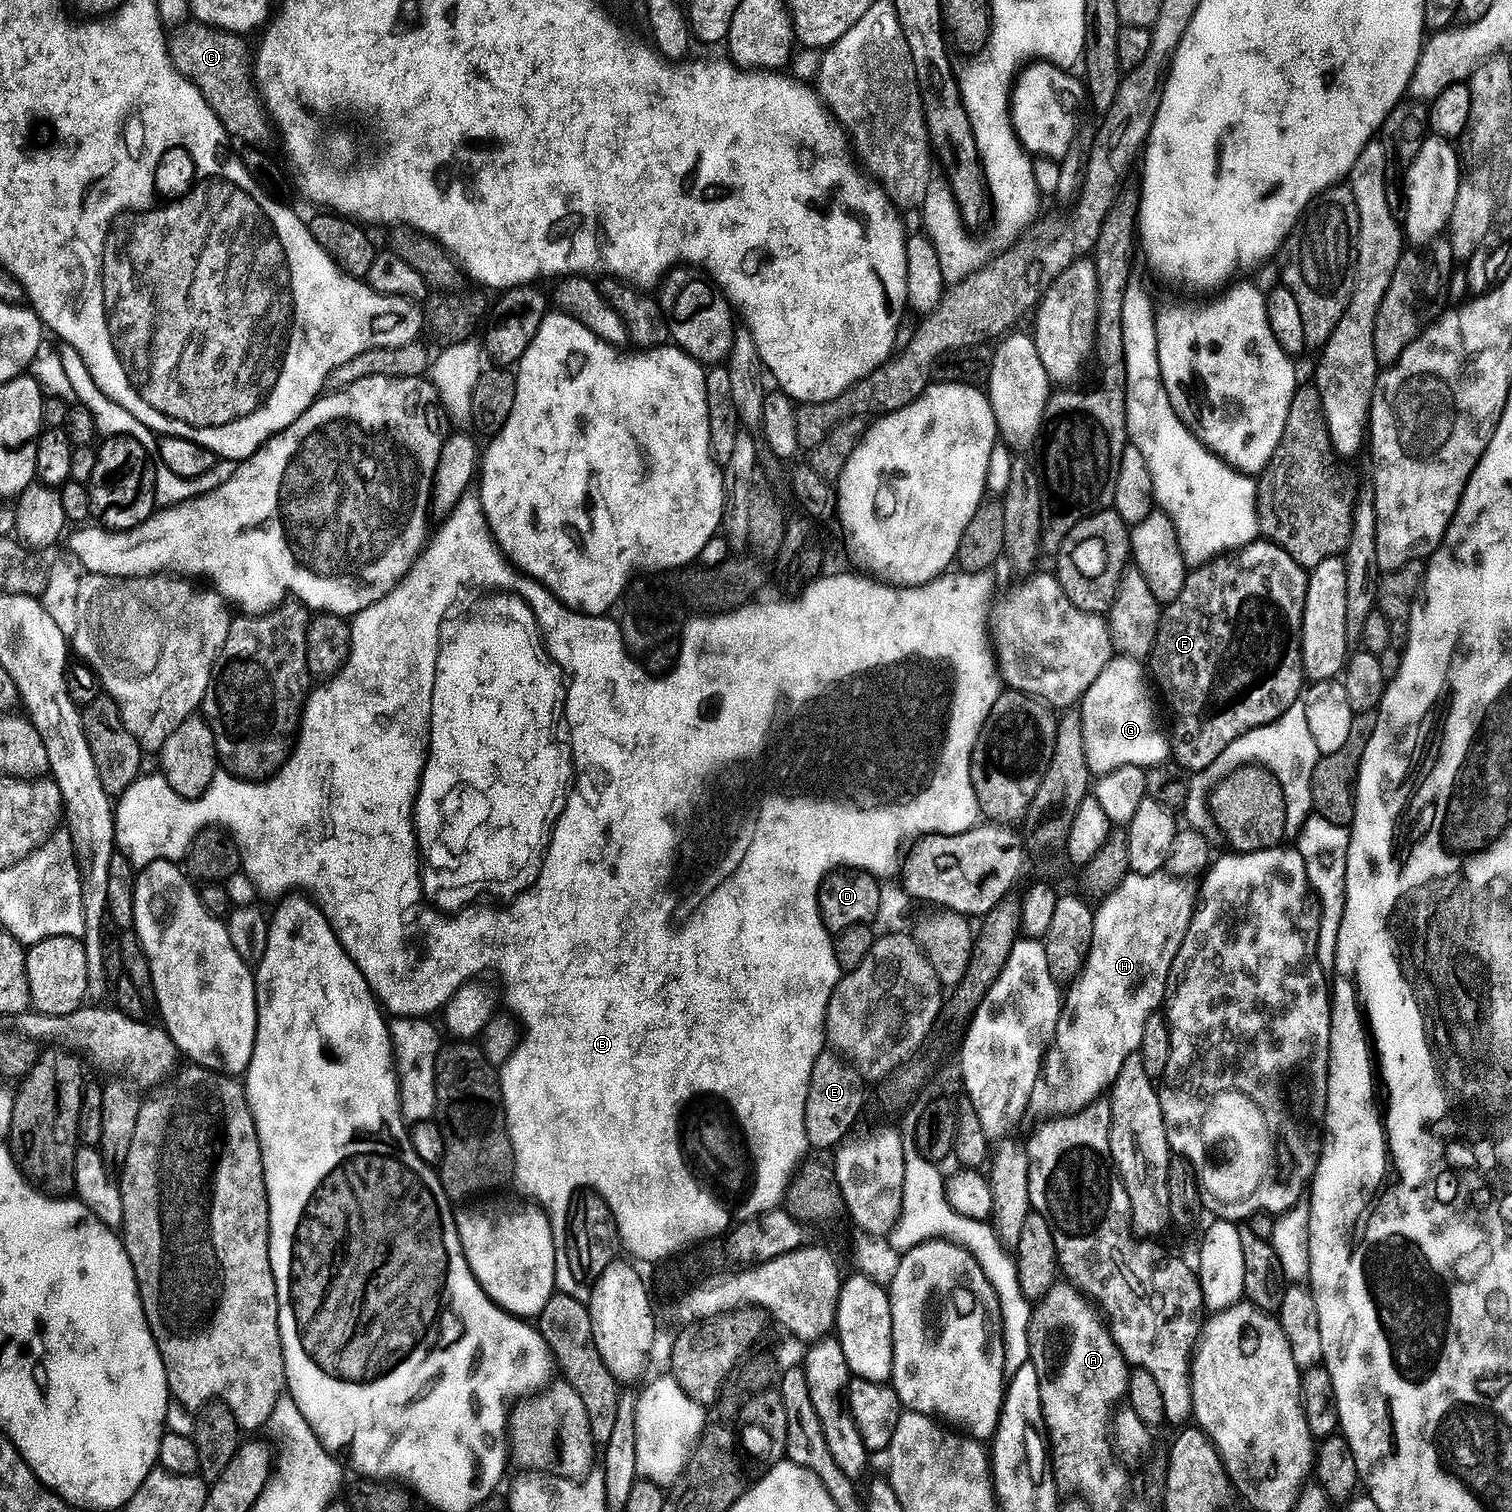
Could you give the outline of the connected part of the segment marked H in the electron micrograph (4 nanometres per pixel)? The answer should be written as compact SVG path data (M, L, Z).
M1163 870L1149 876L1129 874L1122 886L1118 886L1118 890L1095 909L1092 948L1084 961L1083 972L1069 987L1073 988L1068 997L1067 994L1063 997L1057 1034L1051 1047L1056 1056L1047 1057L1042 1072L1043 1079L1048 1079L1052 1088L1037 1086L1033 1090L1033 1101L1048 1100L1049 1110L1063 1118L1088 1108L1111 1089L1122 1066L1141 1051L1146 1022L1151 1015L1159 1013L1165 1003L1170 970L1178 958L1178 950L1182 950L1197 903L1198 884L1195 879L1172 876Z

